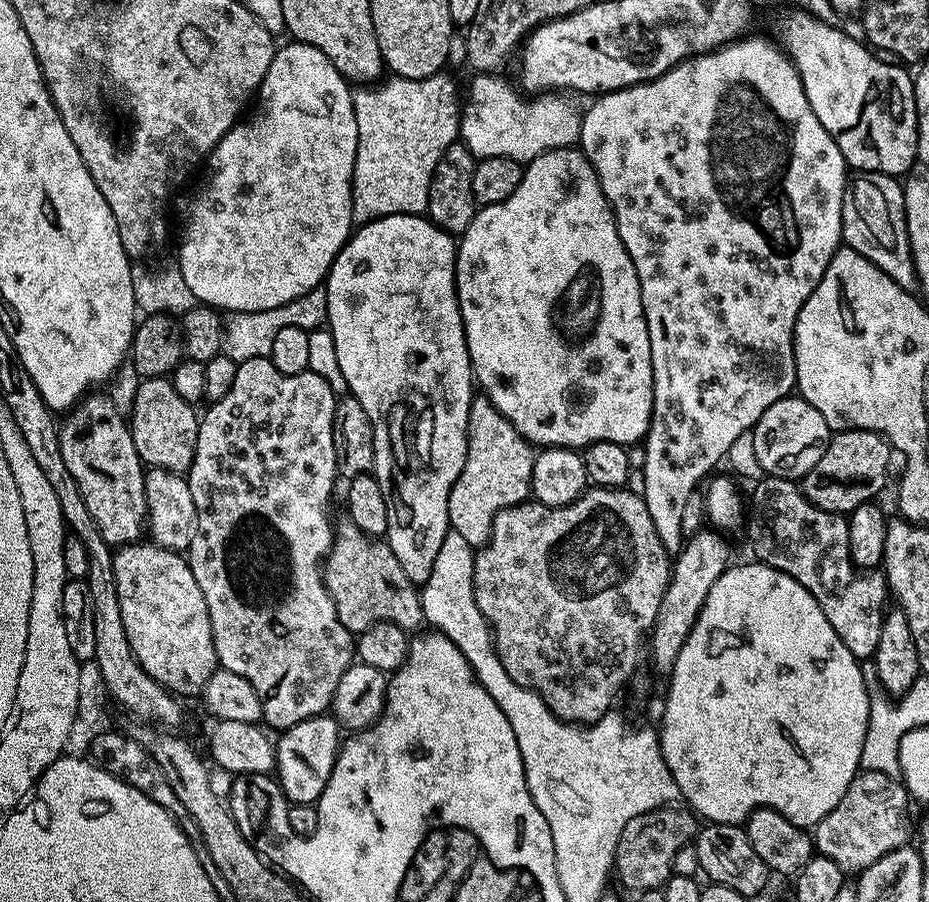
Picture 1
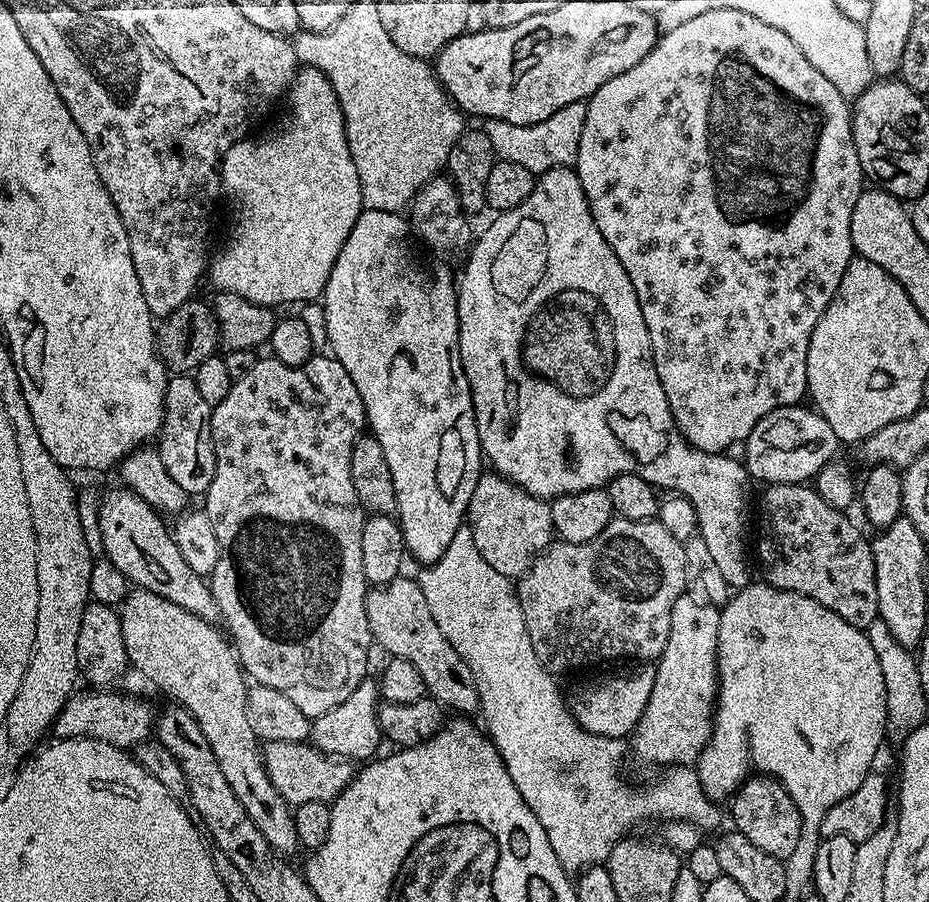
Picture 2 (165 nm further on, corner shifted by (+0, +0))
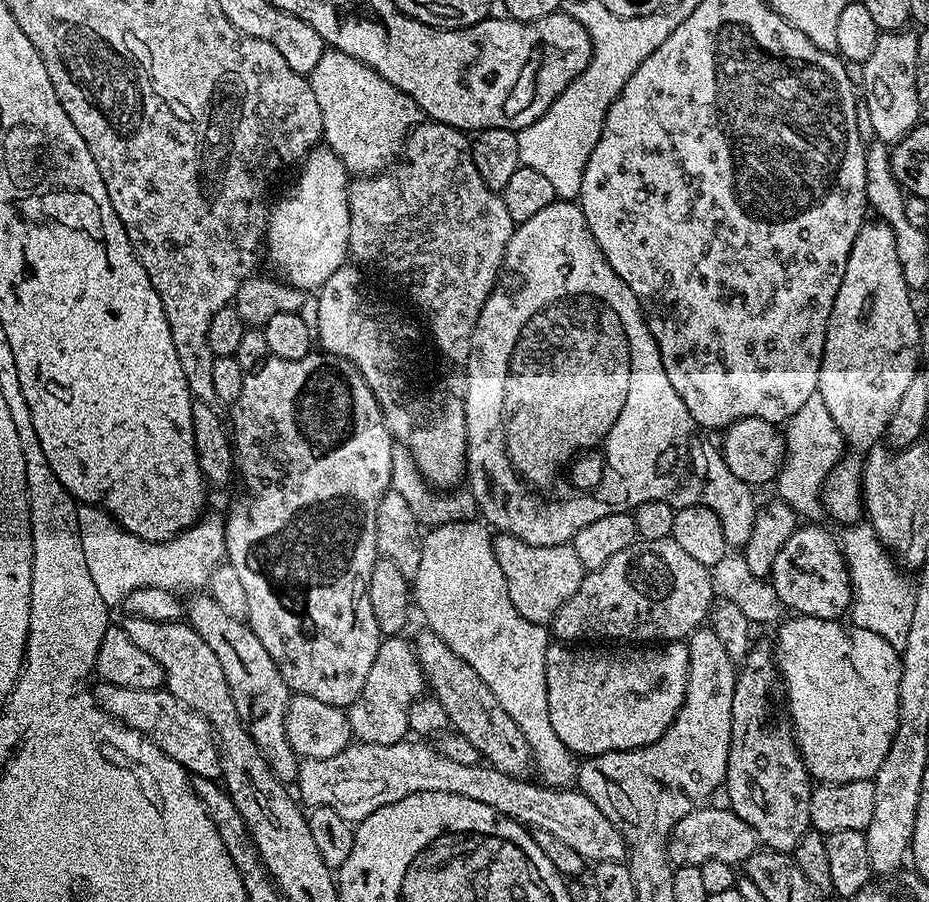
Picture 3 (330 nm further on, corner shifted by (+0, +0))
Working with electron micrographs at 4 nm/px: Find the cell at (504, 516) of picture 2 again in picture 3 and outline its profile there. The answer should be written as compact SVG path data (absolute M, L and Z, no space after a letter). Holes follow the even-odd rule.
M500 534L493 539L494 558L498 558L498 566L502 566L502 574L506 574L506 590L510 594L510 602L514 602L514 610L535 624L547 625L556 611L580 589L585 574L582 558L572 549L571 543L552 546L534 546L522 542L516 536Z

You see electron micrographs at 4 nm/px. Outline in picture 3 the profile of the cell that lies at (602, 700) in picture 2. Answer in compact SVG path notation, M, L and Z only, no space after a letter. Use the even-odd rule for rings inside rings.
M684 640L659 646L569 646L552 642L547 649L550 722L558 738L581 757L630 752L653 744L672 725L682 706L688 681L688 645Z

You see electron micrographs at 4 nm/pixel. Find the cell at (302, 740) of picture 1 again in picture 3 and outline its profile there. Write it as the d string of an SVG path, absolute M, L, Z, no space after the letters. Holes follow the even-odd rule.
M403 635L381 639L378 654L374 654L374 666L370 666L370 675L366 677L366 686L360 697L346 709L353 737L361 744L390 746L409 735L410 706L425 695L426 685L416 649L404 639Z

